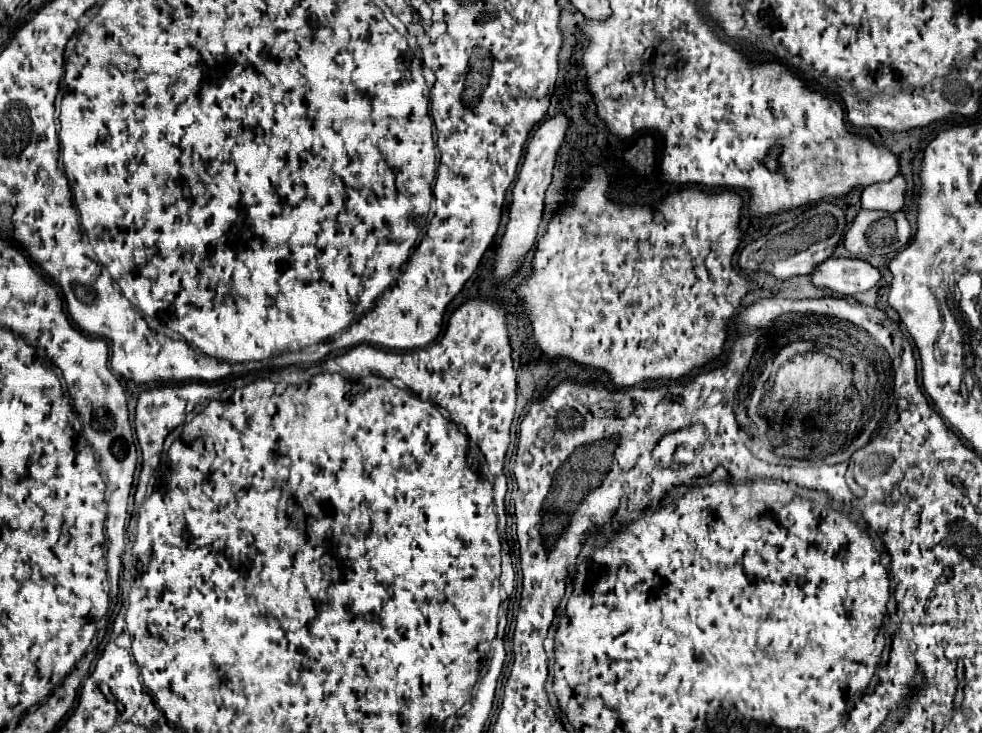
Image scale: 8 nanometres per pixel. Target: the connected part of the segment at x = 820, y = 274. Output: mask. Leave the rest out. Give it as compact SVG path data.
M831 256L813 272L813 284L827 286L839 294L867 292L877 286L879 280L879 270L861 258Z

